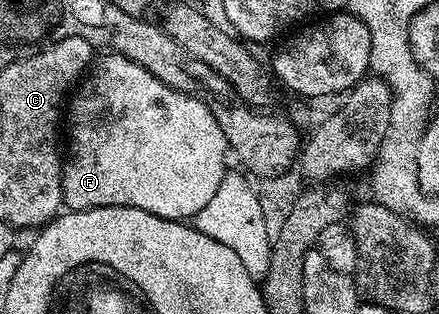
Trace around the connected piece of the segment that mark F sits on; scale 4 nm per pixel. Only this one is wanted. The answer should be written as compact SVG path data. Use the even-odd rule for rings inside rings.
M108 51L103 56L104 58L101 61L99 58L91 66L90 75L85 76L79 82L78 88L71 94L66 105L66 137L68 133L69 139L72 140L72 158L69 161L67 158L62 165L64 205L72 211L97 209L98 207L110 207L111 205L138 207L142 211L150 211L150 215L158 215L164 218L165 221L184 221L185 219L195 218L196 213L202 211L202 207L206 207L206 203L210 203L214 191L218 191L218 183L222 183L226 172L224 160L230 157L228 140L226 135L222 135L222 127L218 127L218 119L214 119L210 107L206 107L206 103L200 98L191 97L188 93L179 93L176 89L171 89L166 83L162 83L162 79L150 75L150 71L146 71L146 67L126 59L120 53Z

